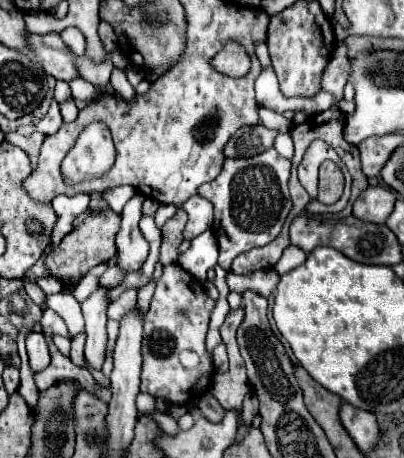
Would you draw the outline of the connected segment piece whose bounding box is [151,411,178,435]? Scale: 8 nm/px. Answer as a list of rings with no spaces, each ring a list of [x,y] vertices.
[[[155,411],[151,414],[151,417],[164,432],[167,432],[167,434],[177,434],[178,424],[170,415]]]

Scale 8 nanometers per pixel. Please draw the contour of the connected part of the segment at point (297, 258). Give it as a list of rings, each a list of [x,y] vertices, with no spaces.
[[[289,246],[289,248],[283,252],[283,256],[279,258],[279,262],[275,264],[275,272],[277,272],[279,276],[283,276],[285,272],[289,272],[289,270],[293,270],[297,264],[301,264],[305,258],[307,258],[307,254],[305,254],[301,248]]]

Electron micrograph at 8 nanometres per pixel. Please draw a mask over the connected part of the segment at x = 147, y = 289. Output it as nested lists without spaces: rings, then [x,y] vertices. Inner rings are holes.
[[[151,278],[141,290],[138,290],[137,294],[137,308],[141,308],[143,310],[143,316],[147,313],[147,308],[149,308],[151,302],[151,296],[153,296],[155,292],[155,280]]]

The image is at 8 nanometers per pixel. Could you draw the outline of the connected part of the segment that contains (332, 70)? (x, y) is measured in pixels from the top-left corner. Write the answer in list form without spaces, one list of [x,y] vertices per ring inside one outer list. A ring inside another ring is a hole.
[[[337,44],[335,54],[333,54],[333,62],[327,64],[327,68],[325,68],[323,76],[321,76],[321,88],[325,92],[333,94],[335,100],[341,100],[341,96],[343,96],[345,66],[349,66],[349,62],[347,62],[347,46]]]

